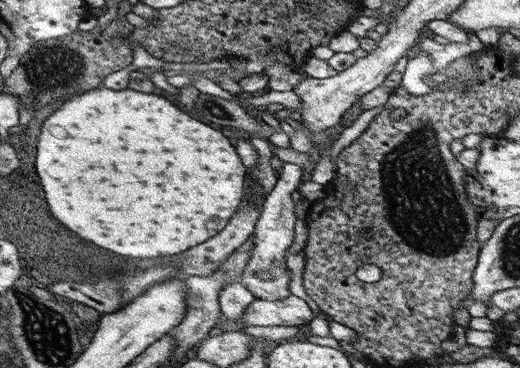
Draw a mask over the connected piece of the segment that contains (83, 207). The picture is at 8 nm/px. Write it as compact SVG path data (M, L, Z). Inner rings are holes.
M106 88L92 90L92 92L80 94L76 98L70 98L54 114L50 114L44 120L40 134L38 134L34 170L36 170L38 180L46 194L46 202L48 202L46 206L50 208L52 216L58 222L62 222L70 232L76 232L78 236L82 236L84 240L90 240L92 244L96 244L100 248L112 250L122 256L132 256L132 258L170 256L170 254L184 252L184 250L212 238L216 232L220 232L228 224L234 210L238 210L238 204L242 198L242 184L244 184L244 166L226 136L222 136L220 132L212 130L210 126L190 118L188 114L180 112L176 106L172 106L168 100L164 100L160 96L132 92L132 90L114 92L114 90L106 90Z

